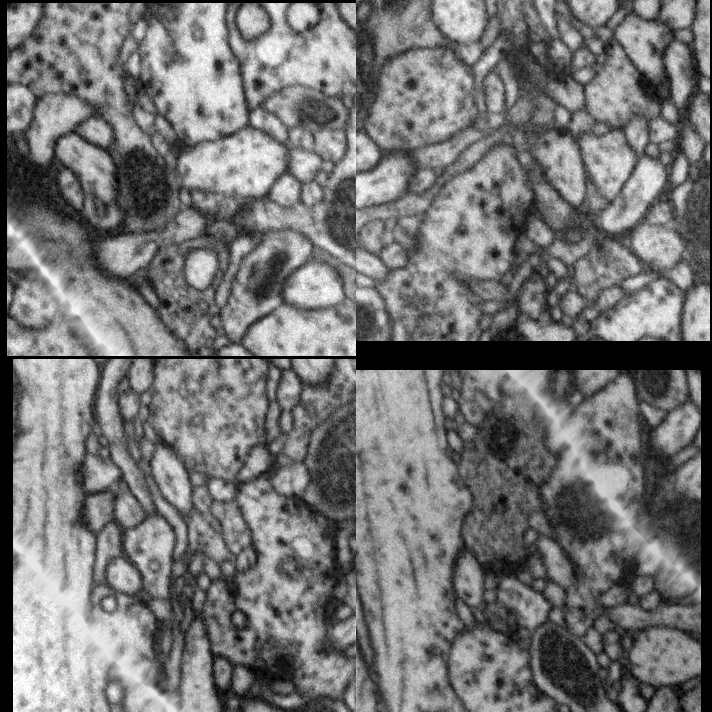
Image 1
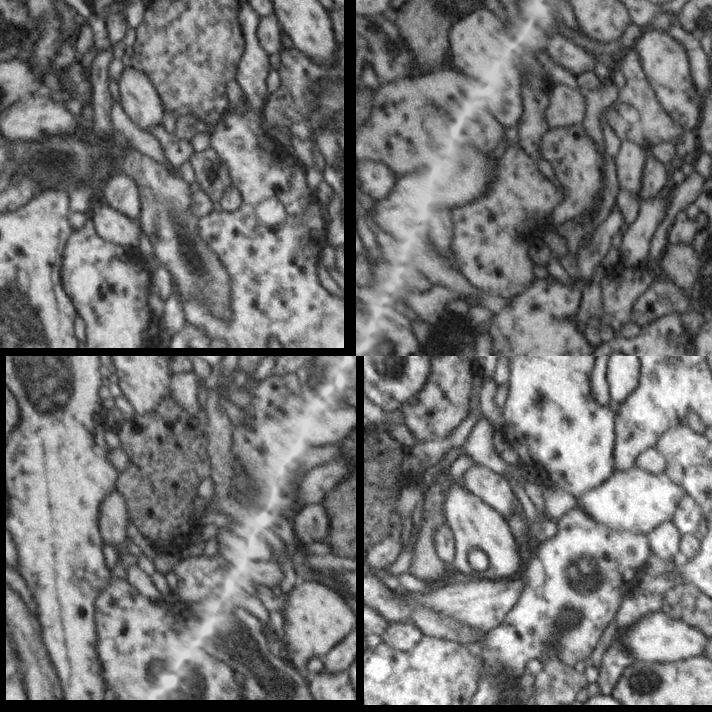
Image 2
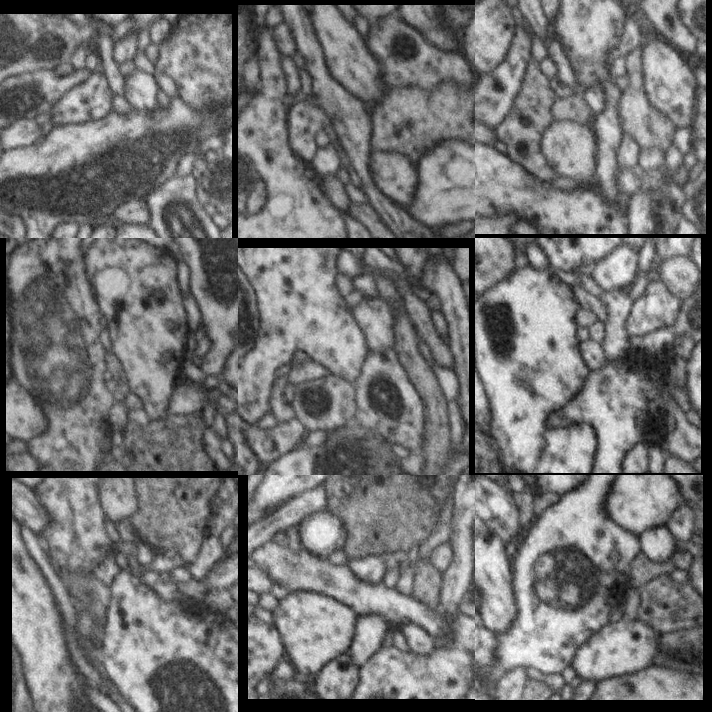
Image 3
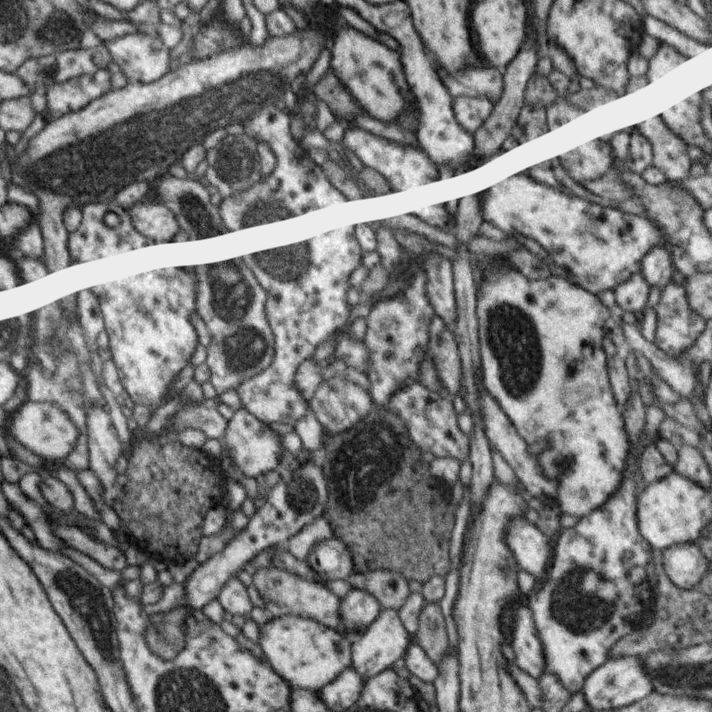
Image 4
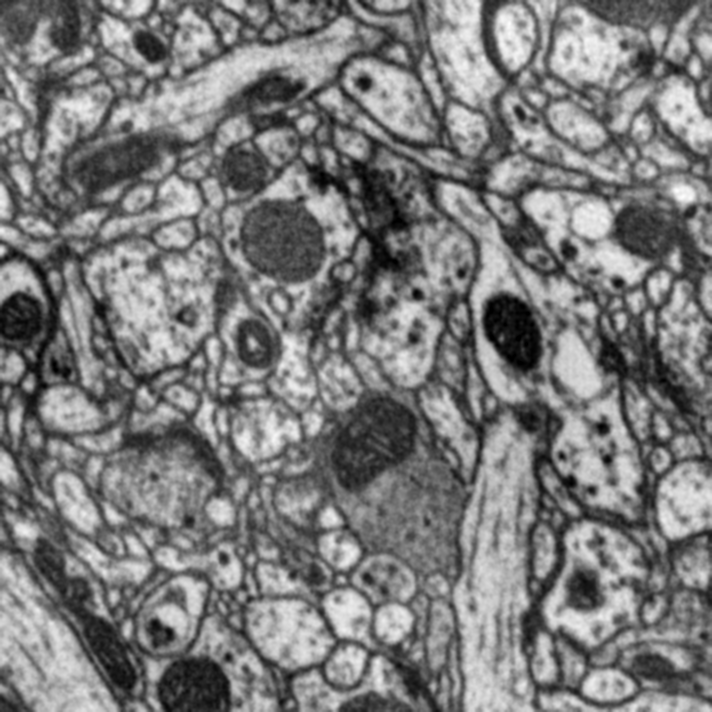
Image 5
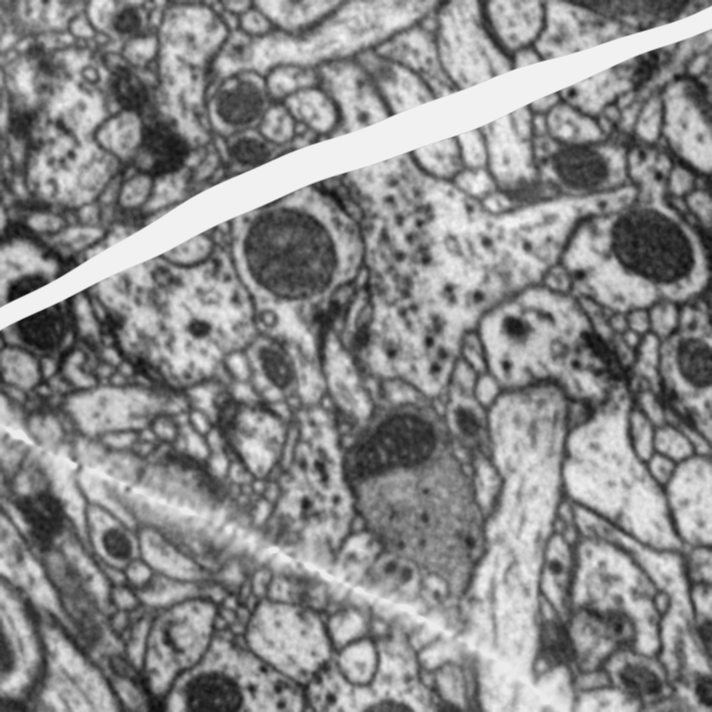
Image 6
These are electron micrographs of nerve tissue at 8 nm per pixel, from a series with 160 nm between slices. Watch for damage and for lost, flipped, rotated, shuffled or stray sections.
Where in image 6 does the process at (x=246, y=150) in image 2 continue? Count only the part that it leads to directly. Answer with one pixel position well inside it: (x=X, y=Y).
(x=294, y=257)

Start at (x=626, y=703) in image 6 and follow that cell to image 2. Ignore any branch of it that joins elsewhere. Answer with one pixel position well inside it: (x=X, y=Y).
(x=659, y=639)

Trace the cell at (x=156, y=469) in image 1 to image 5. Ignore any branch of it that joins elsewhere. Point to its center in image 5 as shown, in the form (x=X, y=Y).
(x=146, y=51)

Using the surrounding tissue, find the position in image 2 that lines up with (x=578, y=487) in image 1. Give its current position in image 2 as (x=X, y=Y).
(x=227, y=464)

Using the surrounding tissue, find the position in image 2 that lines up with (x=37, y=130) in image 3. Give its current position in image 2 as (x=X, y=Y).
(x=27, y=116)

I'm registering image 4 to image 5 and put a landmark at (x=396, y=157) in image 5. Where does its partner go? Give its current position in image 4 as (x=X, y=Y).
(x=393, y=149)

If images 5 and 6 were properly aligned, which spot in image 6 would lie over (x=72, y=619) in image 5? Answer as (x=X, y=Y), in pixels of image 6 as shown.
(x=81, y=631)

